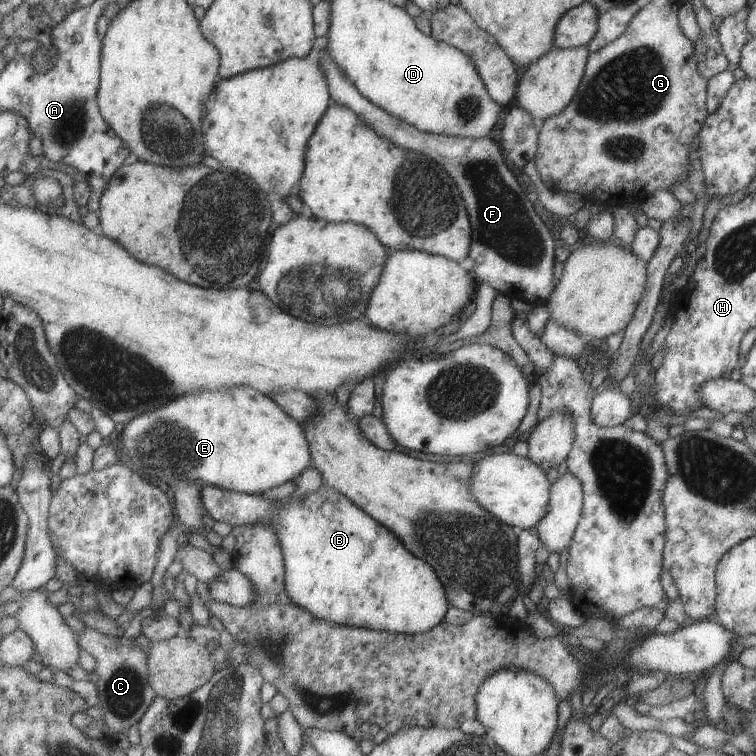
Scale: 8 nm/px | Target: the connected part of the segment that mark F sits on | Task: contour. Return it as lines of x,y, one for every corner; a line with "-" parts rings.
326,49
320,57
320,64
326,75
332,100
350,108
364,123
396,146
418,150
434,158
454,178
468,208
472,227
469,256
475,264
471,273
478,282
488,281
498,293
505,293
512,299
522,298
531,305
536,302
548,303
557,285
552,268
557,262
554,250
559,242
552,238
548,226
526,197
527,192
524,192
514,172
508,167
501,143
489,136
475,139
418,130
362,96

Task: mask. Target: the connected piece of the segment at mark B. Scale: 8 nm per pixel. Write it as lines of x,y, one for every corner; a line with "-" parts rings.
201,485
200,490
202,504
215,521
219,520
220,522
228,523
233,527
254,523
268,523
271,527
275,528
278,535
279,546
284,555
285,590
287,595
293,600
294,605
298,605
300,608
311,612
314,618
345,627
360,627
371,631
390,631
391,633
404,633
407,635
415,635
416,633
420,634
429,631
431,628
438,626
445,620
450,604
447,599
447,592
438,576
436,576
434,568
427,562
424,562
424,560
420,560
420,558
414,556
414,554
410,554
410,552
404,548
404,544
400,542
400,539
397,536
394,536
392,531
389,531
383,524
378,524
372,516
366,514
362,508
356,506
356,504
354,504
347,496
344,496
335,488
323,486
321,489
309,493
302,499
288,498
288,503
284,503
283,500
264,500
262,495
251,495
226,489
222,490
221,488
212,485

